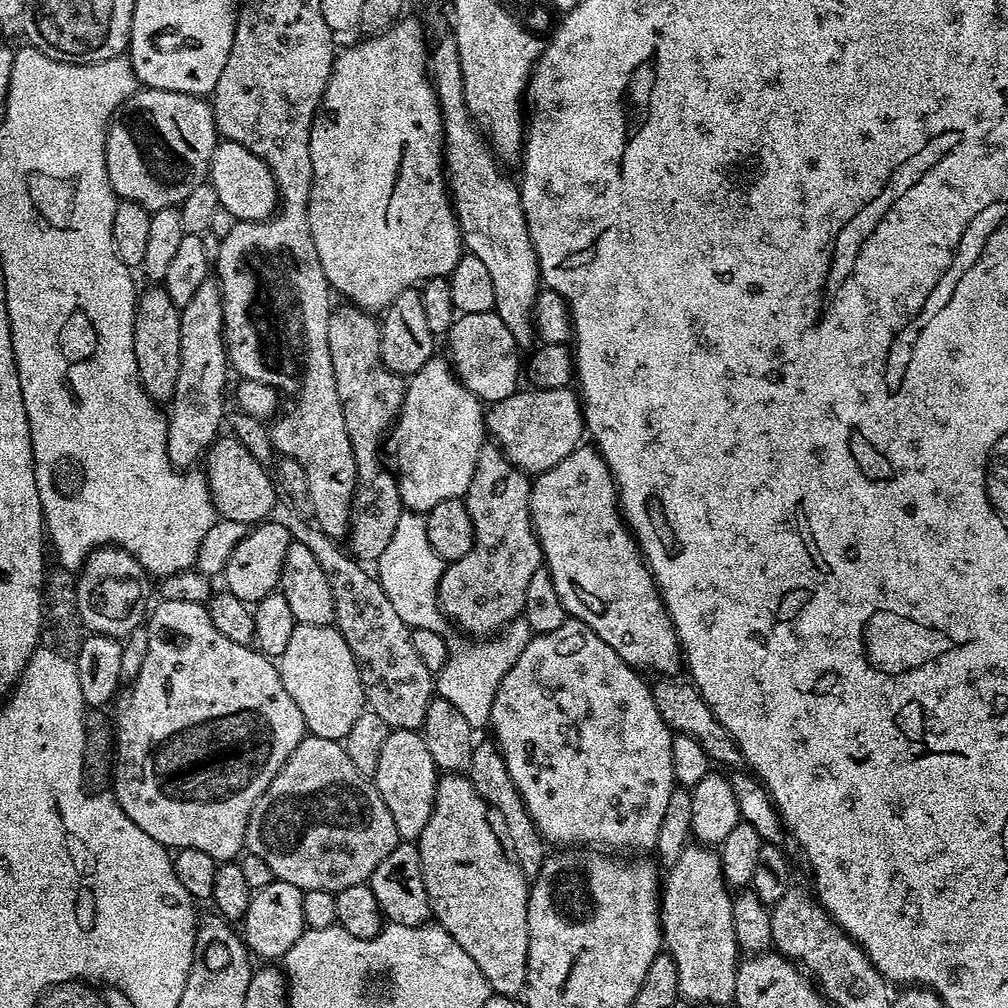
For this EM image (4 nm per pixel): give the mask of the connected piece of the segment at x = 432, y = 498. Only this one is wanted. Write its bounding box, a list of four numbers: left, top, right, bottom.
[386,354,486,514]

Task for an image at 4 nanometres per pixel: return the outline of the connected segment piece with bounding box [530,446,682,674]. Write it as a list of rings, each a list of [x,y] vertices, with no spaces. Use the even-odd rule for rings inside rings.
[[[595,446],[584,447],[576,447],[562,458],[562,462],[558,462],[558,466],[539,473],[532,480],[532,528],[540,543],[543,563],[554,582],[554,590],[558,590],[558,598],[562,598],[562,606],[569,617],[590,626],[590,630],[594,630],[594,634],[598,634],[598,638],[602,638],[602,642],[614,649],[631,668],[645,673],[656,672],[652,674],[679,673],[677,671],[682,668],[680,640],[676,637],[668,611],[664,609],[656,579],[648,571],[648,565],[636,546],[636,537],[622,522],[616,479],[610,474],[610,466],[600,451]]]

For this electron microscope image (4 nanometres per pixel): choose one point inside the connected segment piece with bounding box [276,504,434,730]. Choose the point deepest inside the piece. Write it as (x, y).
(397, 686)

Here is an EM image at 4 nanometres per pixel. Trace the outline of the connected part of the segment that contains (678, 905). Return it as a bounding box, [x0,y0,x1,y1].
[660,842,738,1005]

